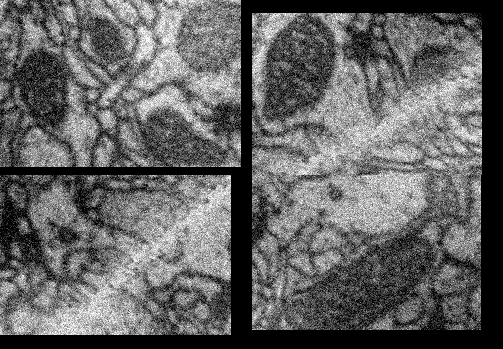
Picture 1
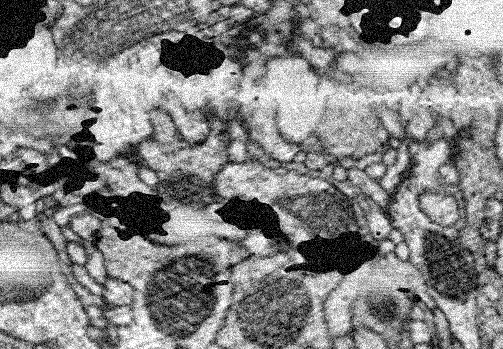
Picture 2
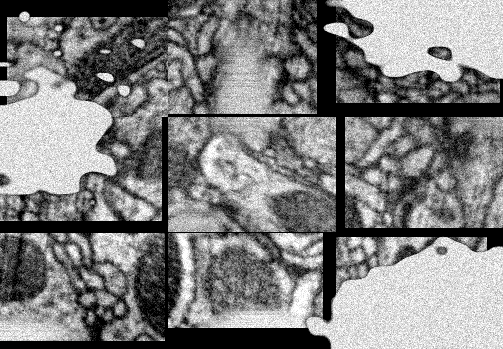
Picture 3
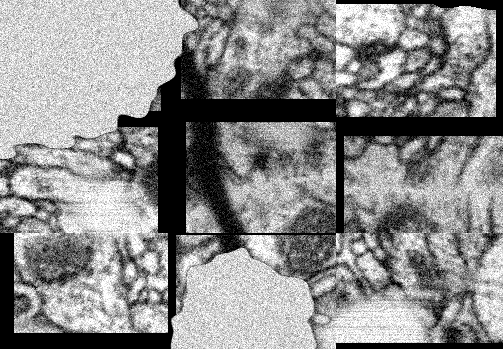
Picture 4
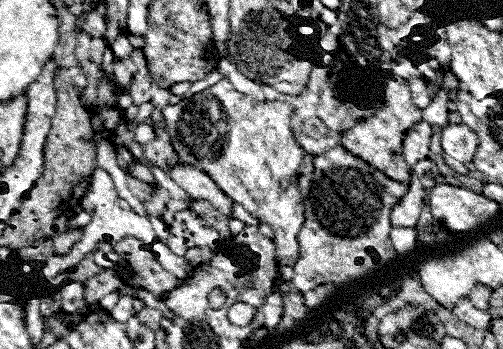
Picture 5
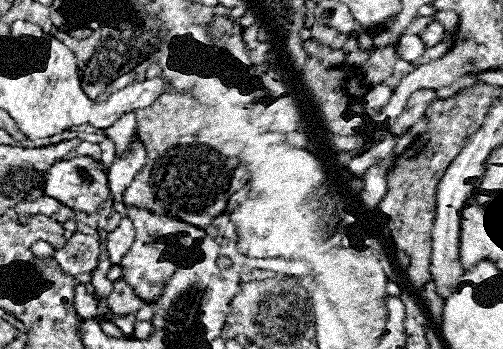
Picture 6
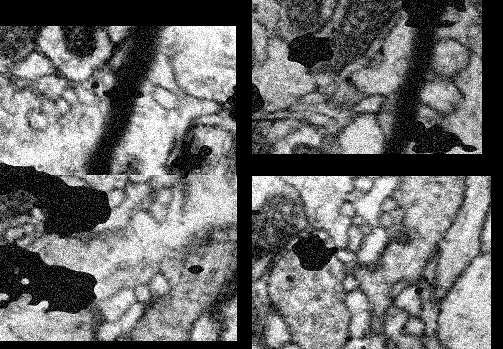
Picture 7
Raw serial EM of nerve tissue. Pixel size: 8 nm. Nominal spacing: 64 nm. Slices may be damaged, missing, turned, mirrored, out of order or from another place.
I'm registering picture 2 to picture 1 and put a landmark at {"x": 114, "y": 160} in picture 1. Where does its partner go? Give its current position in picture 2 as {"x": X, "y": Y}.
{"x": 378, "y": 197}

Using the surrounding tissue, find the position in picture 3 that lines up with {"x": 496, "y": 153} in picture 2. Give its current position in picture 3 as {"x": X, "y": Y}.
{"x": 501, "y": 159}

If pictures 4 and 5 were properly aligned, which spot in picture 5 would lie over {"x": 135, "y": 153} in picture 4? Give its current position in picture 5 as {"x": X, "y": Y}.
{"x": 385, "y": 233}

